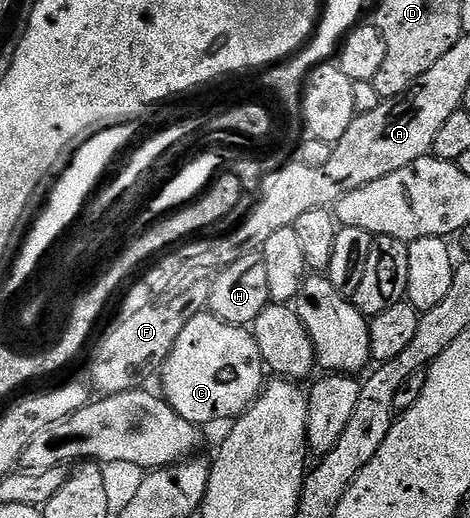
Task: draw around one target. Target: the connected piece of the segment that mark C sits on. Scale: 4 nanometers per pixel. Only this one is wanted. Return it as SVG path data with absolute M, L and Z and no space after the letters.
M209 310L198 312L189 322L185 322L185 330L177 338L173 350L164 360L161 369L163 375L162 395L171 409L181 418L196 426L211 424L214 420L234 421L263 391L265 383L265 365L261 358L261 350L257 350L254 335L246 327L221 322Z

